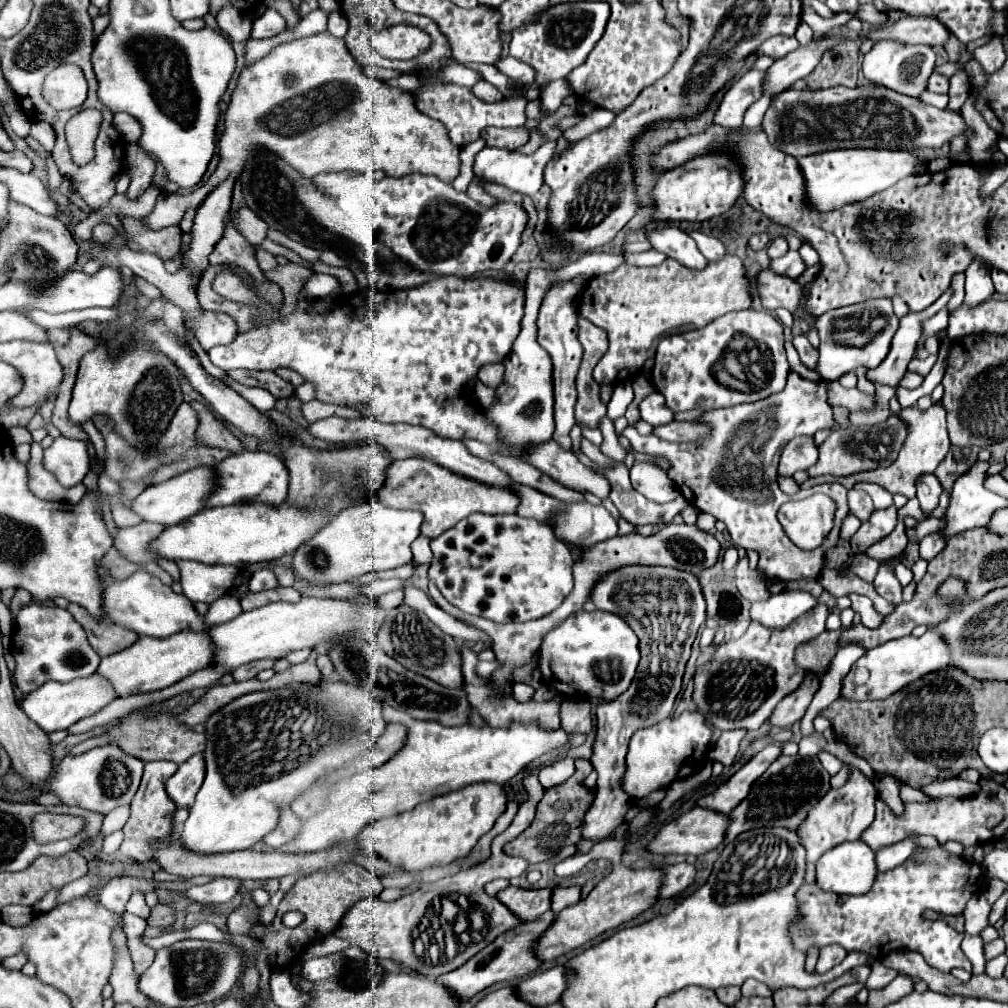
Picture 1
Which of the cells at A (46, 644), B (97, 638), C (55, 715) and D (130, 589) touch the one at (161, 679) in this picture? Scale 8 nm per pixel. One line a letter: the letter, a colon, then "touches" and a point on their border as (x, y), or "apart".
A: touches (98, 665)
B: touches (121, 650)
C: touches (110, 683)
D: touches (172, 633)

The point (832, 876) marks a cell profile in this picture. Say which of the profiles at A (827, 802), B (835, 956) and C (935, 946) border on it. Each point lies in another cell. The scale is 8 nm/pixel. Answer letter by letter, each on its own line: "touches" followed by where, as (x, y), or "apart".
A: touches (835, 846)
B: apart
C: touches (848, 894)

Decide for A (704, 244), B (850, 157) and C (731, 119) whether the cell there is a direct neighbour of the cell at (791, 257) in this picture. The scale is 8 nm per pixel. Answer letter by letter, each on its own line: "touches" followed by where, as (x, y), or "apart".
A: apart
B: apart
C: apart

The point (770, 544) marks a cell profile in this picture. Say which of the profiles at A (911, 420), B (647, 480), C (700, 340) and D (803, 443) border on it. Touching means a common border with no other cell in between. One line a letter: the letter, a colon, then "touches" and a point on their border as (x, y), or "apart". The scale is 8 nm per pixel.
A: touches (827, 482)
B: touches (673, 482)
C: touches (754, 401)
D: touches (785, 446)

